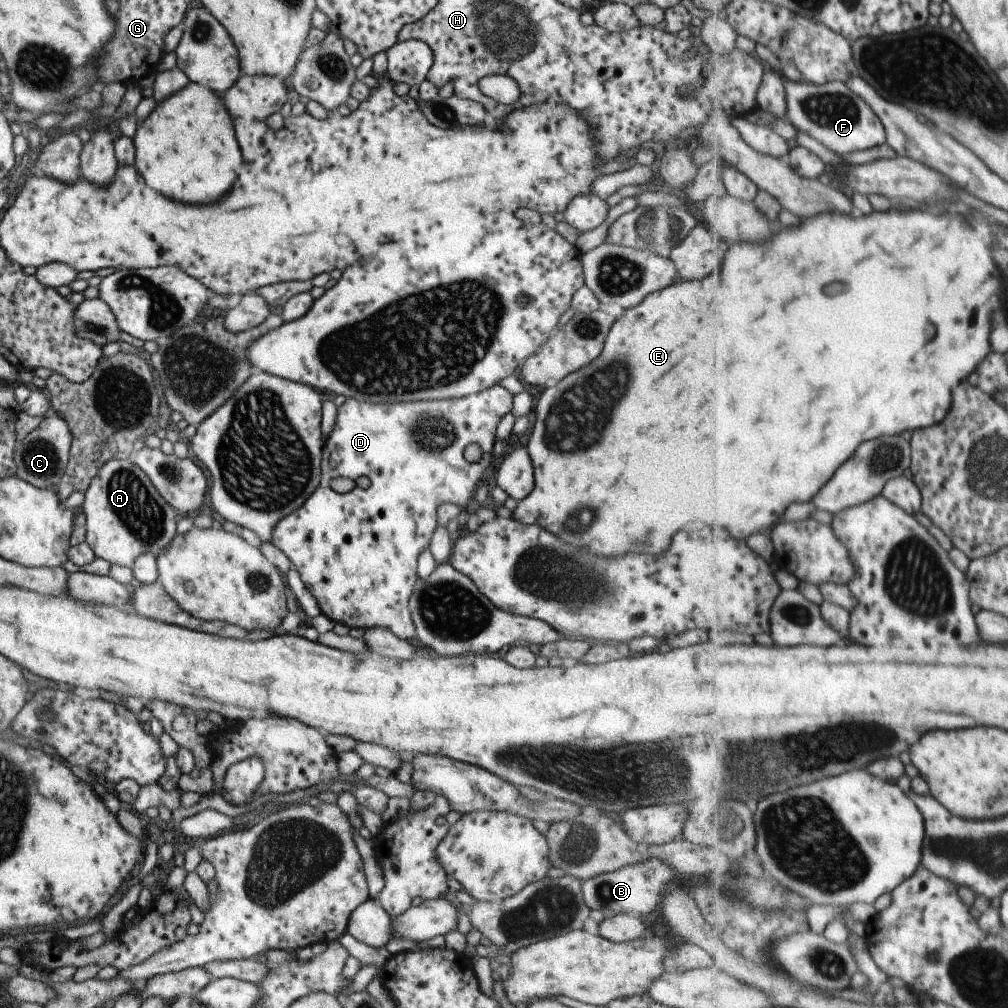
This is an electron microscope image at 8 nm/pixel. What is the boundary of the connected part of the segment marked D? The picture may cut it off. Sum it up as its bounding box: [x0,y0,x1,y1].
[269,384,512,643]

